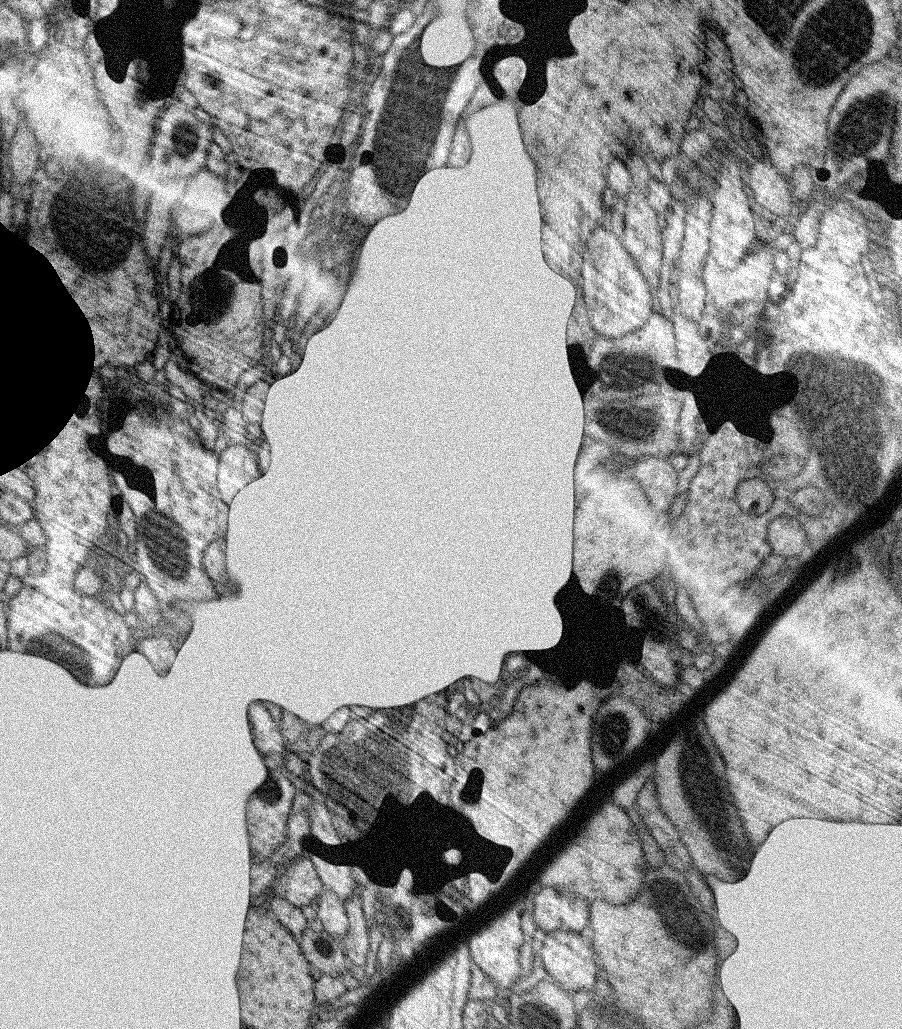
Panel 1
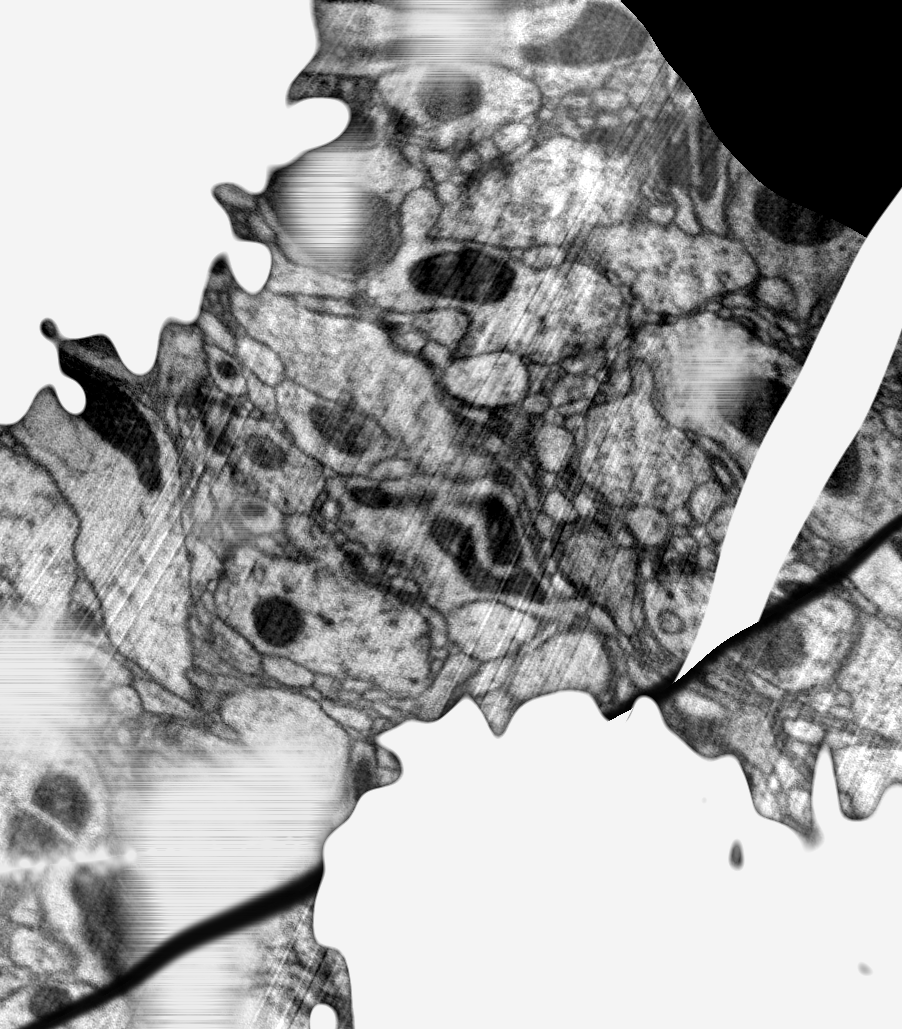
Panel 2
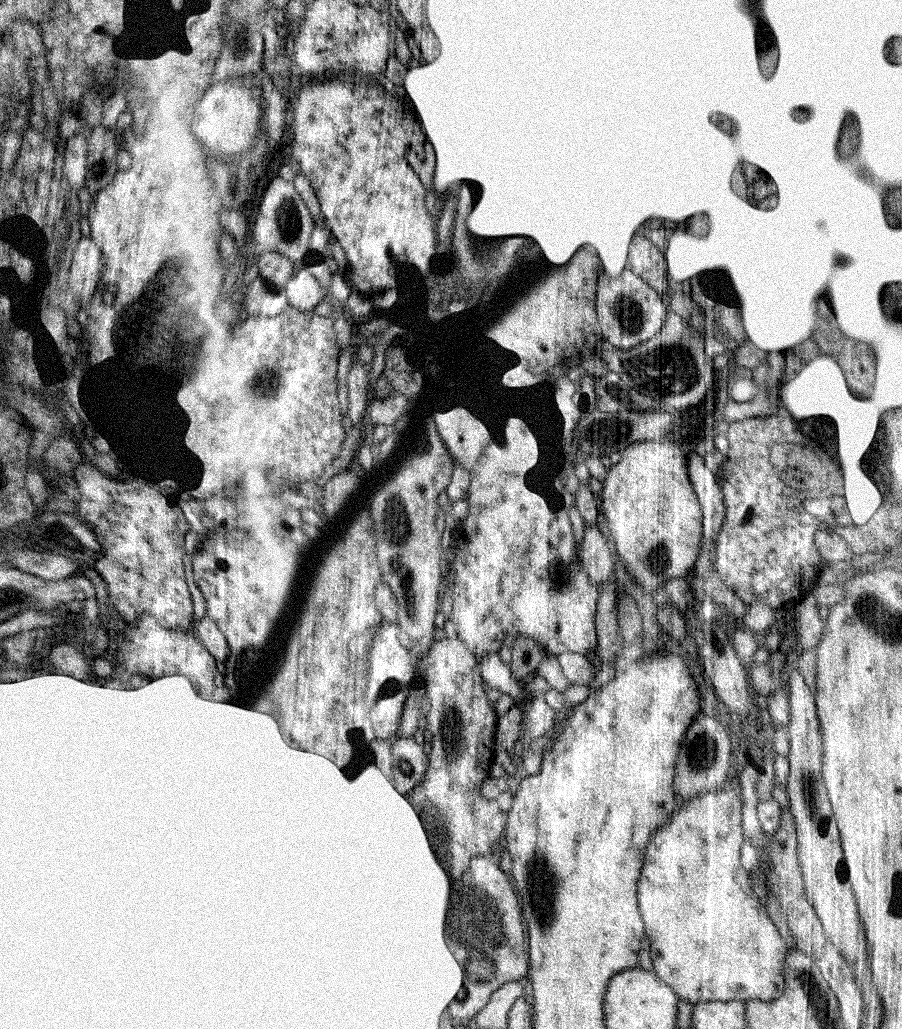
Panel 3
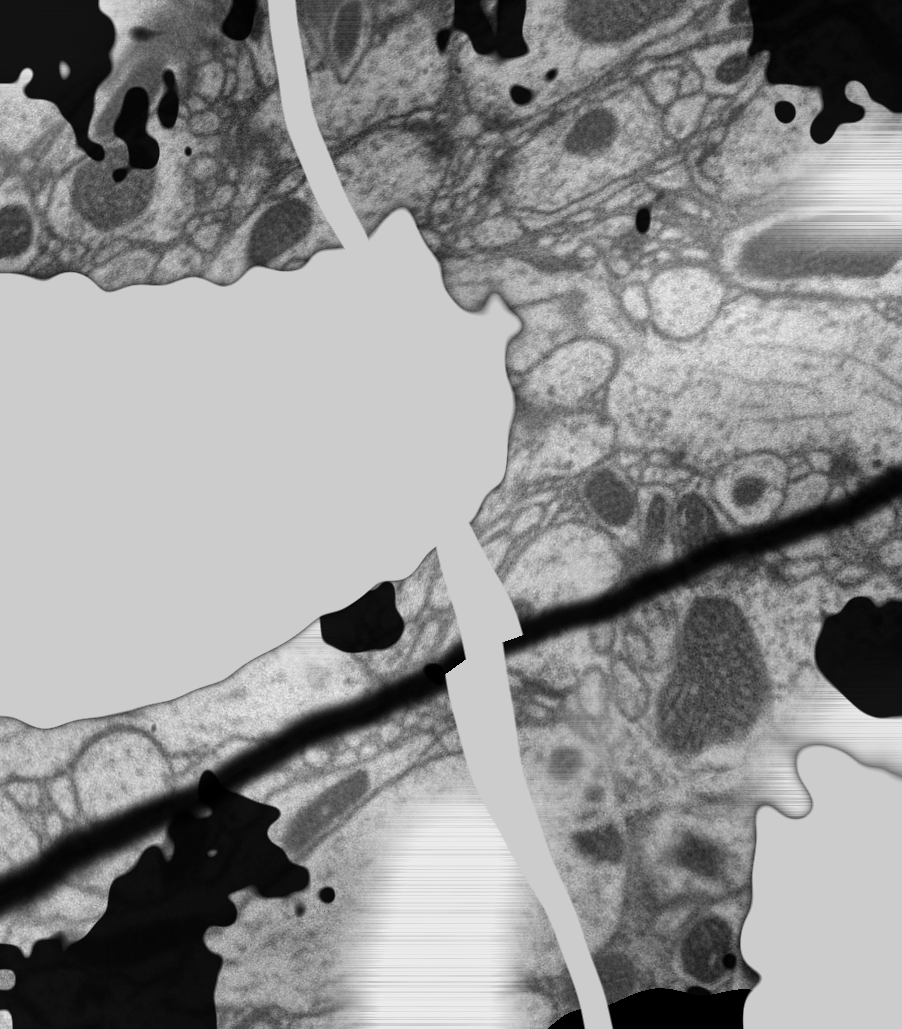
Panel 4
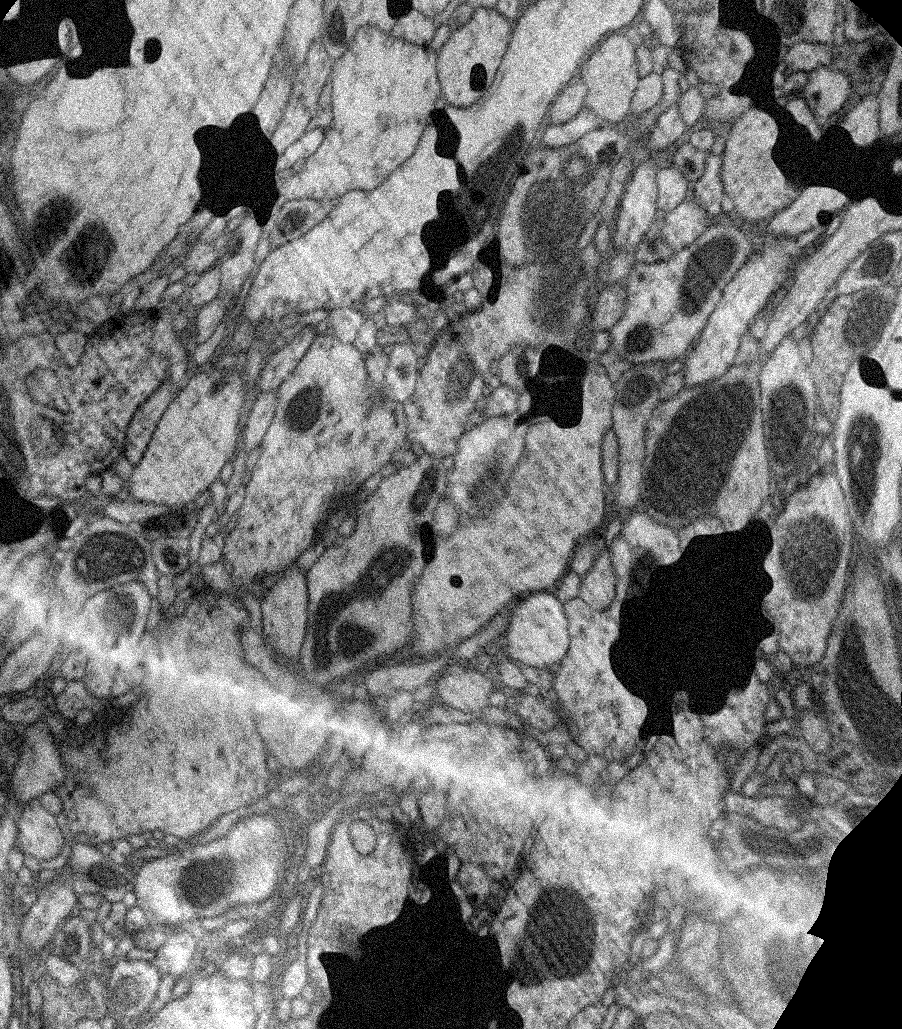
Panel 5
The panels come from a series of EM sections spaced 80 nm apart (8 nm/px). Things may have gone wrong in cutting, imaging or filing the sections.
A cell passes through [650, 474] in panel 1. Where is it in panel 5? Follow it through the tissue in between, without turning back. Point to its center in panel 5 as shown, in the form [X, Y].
[143, 423]

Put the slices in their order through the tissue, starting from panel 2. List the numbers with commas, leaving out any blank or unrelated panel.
2, 5, 3, 4, 1

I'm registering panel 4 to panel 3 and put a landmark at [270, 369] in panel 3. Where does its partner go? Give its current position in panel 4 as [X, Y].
[606, 121]

